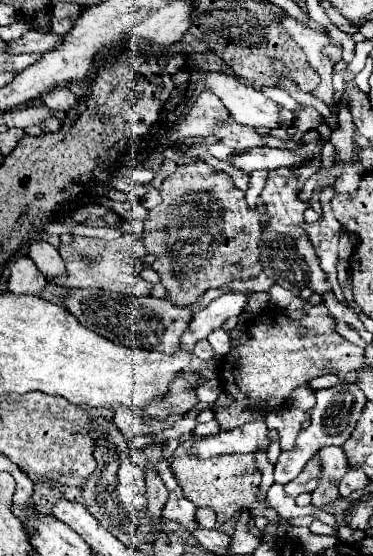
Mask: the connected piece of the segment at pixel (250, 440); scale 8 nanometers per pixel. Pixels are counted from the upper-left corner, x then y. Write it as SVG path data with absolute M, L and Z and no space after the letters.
M250 422L224 434L212 434L208 438L194 436L194 450L198 458L212 458L218 454L246 454L268 450L272 444L264 422Z

